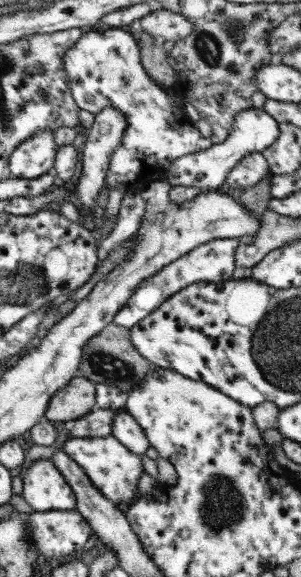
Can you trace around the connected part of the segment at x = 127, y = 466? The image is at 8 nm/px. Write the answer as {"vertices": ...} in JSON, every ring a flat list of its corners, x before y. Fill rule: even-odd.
{"vertices":[[117,437,68,438,61,449,67,451,85,469,93,484,115,504,123,508,129,507,141,495,140,480,145,474,143,458,117,440]]}

